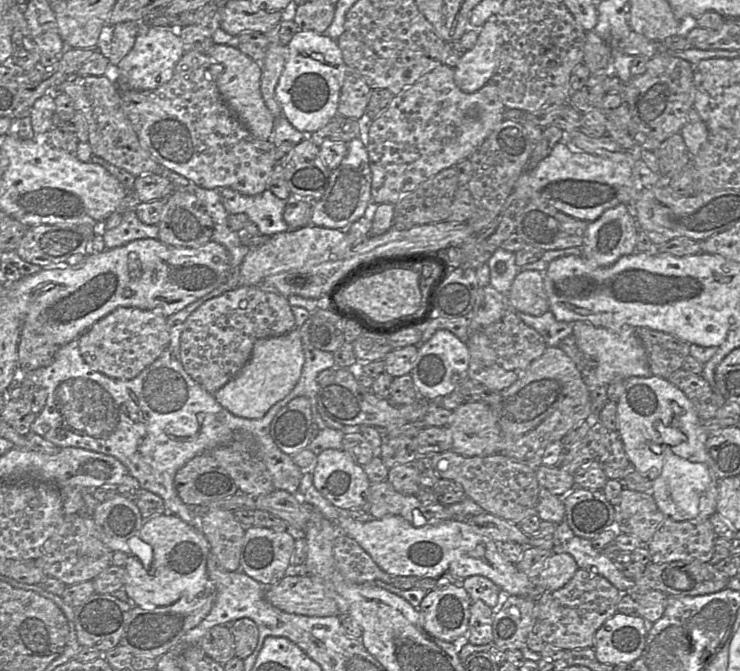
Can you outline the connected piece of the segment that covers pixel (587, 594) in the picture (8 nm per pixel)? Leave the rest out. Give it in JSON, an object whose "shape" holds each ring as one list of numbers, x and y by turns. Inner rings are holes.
{"shape":[[578,568,574,576,562,588,545,590,536,600,533,632,544,643,564,651,593,648,596,631,617,611,617,604,623,595,606,578,599,574]]}

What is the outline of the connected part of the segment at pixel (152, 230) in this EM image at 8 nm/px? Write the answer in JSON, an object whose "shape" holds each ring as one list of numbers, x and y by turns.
{"shape":[[125,208,120,224,103,234,106,249,121,247,139,239,157,239,158,226,142,223,135,214,134,208]]}

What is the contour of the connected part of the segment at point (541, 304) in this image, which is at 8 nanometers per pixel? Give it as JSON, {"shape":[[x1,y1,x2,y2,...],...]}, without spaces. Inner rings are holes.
{"shape":[[538,270,517,273,507,296,508,306,515,312,539,316,550,310,544,272]]}

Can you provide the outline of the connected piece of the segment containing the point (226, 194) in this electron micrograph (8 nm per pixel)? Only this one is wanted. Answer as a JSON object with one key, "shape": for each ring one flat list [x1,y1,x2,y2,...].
{"shape":[[225,187,220,189,220,196,229,215,246,214,264,235,272,236,291,229,283,219,286,200,278,198,269,189,246,196]]}

